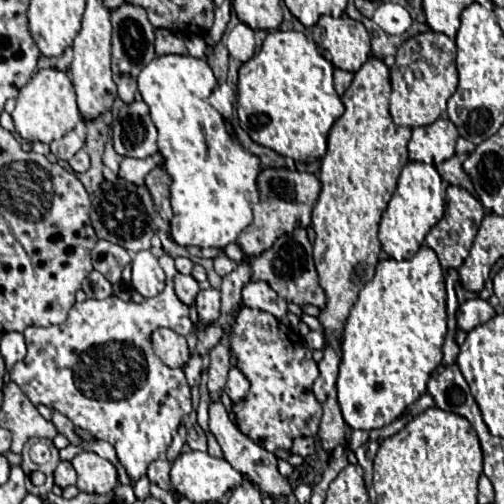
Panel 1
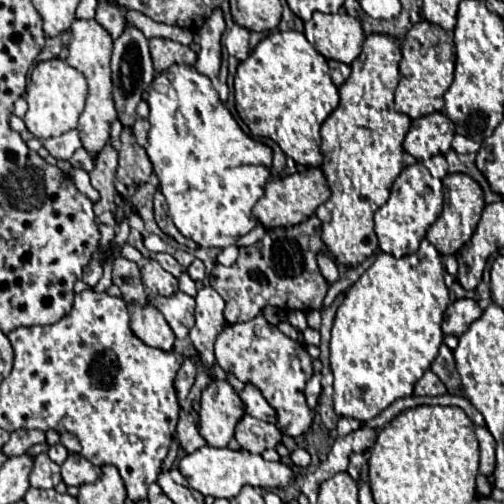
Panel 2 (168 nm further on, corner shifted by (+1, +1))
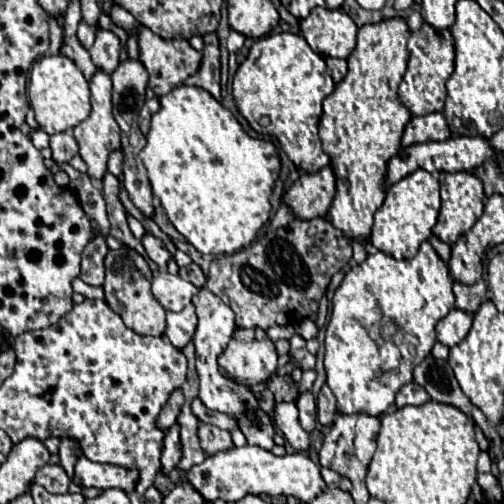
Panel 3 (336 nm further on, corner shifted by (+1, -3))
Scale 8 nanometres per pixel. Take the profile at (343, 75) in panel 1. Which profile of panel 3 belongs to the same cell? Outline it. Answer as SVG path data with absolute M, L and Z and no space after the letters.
M326 58L326 64L328 64L328 74L338 84L346 76L346 60L342 60L342 58Z

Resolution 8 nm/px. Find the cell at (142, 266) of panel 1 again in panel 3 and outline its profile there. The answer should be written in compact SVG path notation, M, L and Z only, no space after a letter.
M154 272L152 292L166 310L180 312L186 304L190 304L190 298L198 294L198 288L170 272Z

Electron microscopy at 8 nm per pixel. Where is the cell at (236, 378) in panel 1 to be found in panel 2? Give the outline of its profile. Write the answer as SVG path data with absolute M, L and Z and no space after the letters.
M250 382L244 384L244 388L238 390L238 396L242 402L242 410L248 416L264 420L264 422L276 422L274 410L268 406L268 402L264 400L264 396L260 394L260 390L254 384L250 384Z

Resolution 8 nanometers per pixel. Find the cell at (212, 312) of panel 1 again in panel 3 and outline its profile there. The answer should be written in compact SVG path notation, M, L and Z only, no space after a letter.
M200 288L200 292L192 298L192 304L196 306L198 314L198 328L194 334L194 346L196 346L196 370L200 378L200 400L204 402L206 408L224 412L232 416L238 422L238 428L246 436L248 444L256 444L260 448L272 450L274 448L274 420L268 412L264 412L256 400L256 396L242 384L236 384L234 380L228 380L226 376L220 374L218 370L218 358L226 350L228 342L232 340L232 332L236 330L234 324L234 314L228 304L224 304L216 294L212 294L208 288Z

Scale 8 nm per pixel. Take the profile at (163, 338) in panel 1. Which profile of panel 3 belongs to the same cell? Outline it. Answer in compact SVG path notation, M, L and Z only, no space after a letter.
M120 246L118 250L108 250L104 266L106 266L106 282L102 284L102 288L108 306L116 314L120 314L120 318L130 330L136 330L142 336L162 336L166 328L166 310L150 290L152 270L148 262L134 248Z

